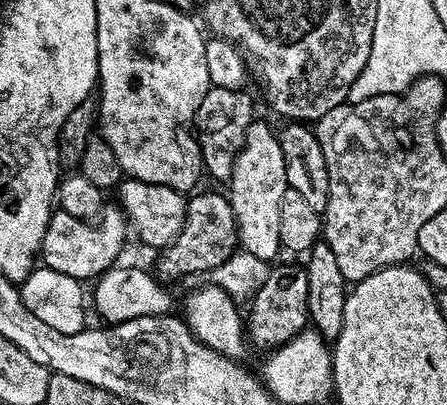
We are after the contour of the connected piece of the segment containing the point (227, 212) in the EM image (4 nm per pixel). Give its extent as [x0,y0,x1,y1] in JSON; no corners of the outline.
[155,193,239,279]

